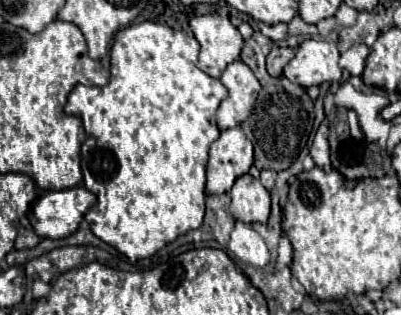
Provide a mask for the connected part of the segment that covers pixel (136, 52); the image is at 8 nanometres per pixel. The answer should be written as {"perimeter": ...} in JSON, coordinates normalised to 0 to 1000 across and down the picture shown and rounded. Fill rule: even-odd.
{"perimeter":[[[352,70],[297,95],[274,159],[274,254],[252,279],[192,267],[162,330],[167,362],[202,368],[217,438],[202,470],[207,565],[267,565],[257,616],[212,679],[232,743],[292,787],[327,832],[397,800],[441,749],[486,730],[506,705],[514,663],[516,483],[546,432],[536,356],[566,305],[566,279],[541,248],[491,216],[496,133],[446,95],[397,70]]]}

